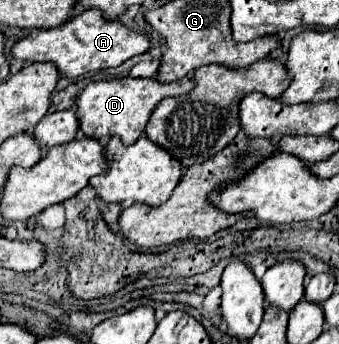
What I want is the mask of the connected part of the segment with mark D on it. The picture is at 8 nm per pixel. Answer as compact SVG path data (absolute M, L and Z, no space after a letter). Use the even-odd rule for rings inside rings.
M118 78L118 80L104 80L88 84L80 96L76 98L76 114L80 120L80 130L84 136L106 140L110 136L120 136L126 146L134 144L140 134L144 132L150 114L160 104L160 100L168 96L182 96L194 88L194 80L170 82L164 84L156 78Z

